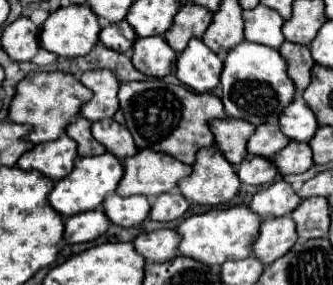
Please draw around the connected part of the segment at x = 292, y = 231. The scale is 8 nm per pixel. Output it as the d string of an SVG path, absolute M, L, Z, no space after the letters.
M289 215L285 217L275 217L275 219L265 219L263 225L261 225L261 231L259 231L259 239L255 241L253 245L253 253L265 263L273 263L277 257L283 257L293 245L297 243L297 229L293 225L293 219Z

